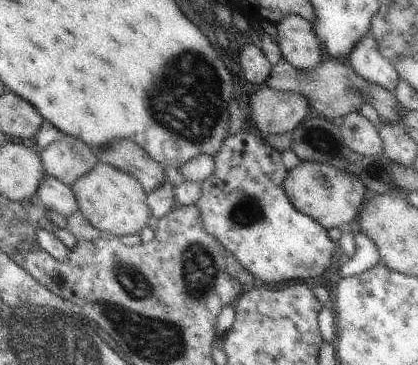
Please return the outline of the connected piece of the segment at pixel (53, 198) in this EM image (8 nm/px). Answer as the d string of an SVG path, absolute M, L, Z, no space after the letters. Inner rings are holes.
M44 175L38 191L36 201L42 203L47 210L56 211L64 217L70 217L72 213L78 212L77 201L72 188L51 175Z

